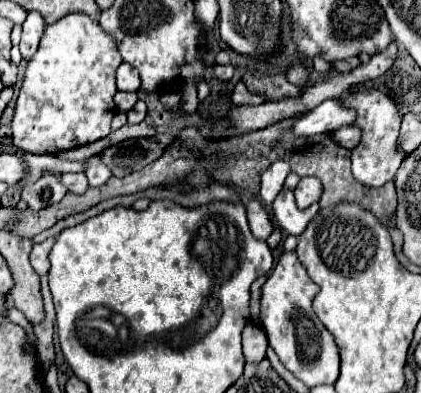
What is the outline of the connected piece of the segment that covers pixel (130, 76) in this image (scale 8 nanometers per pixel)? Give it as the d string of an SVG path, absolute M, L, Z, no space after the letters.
M123 62L119 68L117 68L117 88L119 90L127 90L127 92L137 92L141 86L141 80L139 80L139 72Z

